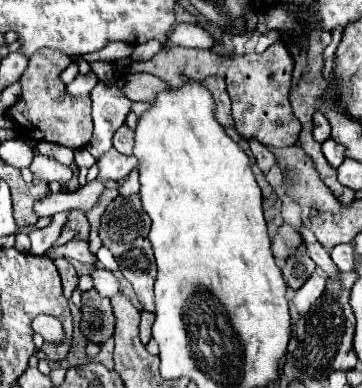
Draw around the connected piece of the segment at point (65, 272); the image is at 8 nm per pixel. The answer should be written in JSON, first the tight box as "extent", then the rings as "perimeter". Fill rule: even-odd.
{"extent":[54,258,78,298],"perimeter":[[[58,258],[54,264],[56,264],[56,268],[58,268],[58,272],[60,272],[60,278],[62,278],[64,296],[66,296],[66,298],[70,298],[70,296],[72,296],[72,292],[74,292],[74,288],[78,286],[76,270],[74,270],[74,266],[72,266],[68,260],[64,260],[64,258]]]}

